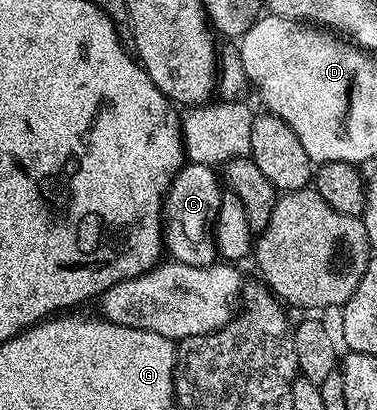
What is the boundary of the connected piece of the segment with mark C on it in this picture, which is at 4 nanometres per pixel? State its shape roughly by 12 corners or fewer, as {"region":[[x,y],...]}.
{"region":[[187,161],[164,203],[164,250],[215,265],[223,193],[213,165]]}

